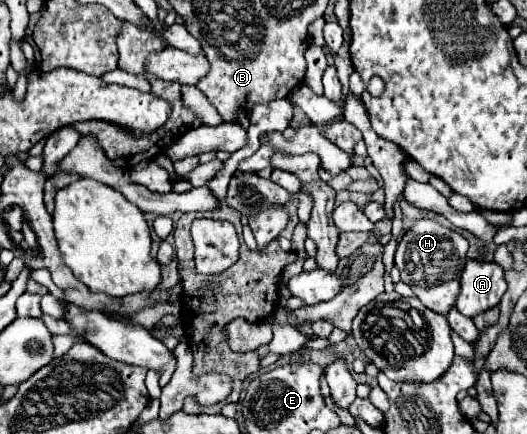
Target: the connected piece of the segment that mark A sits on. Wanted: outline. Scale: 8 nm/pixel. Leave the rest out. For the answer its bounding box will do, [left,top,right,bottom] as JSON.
[457,260,507,318]

